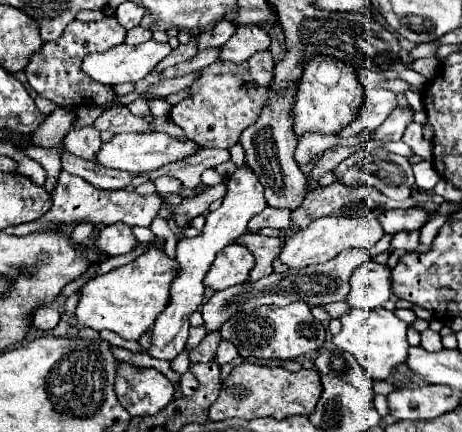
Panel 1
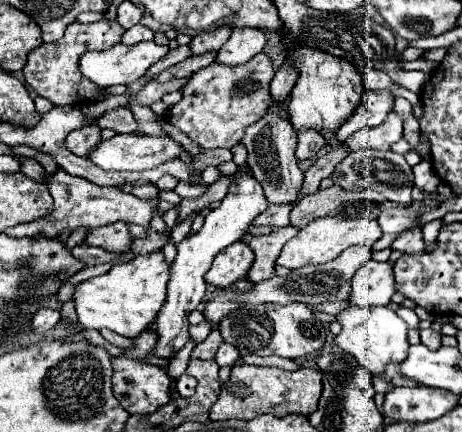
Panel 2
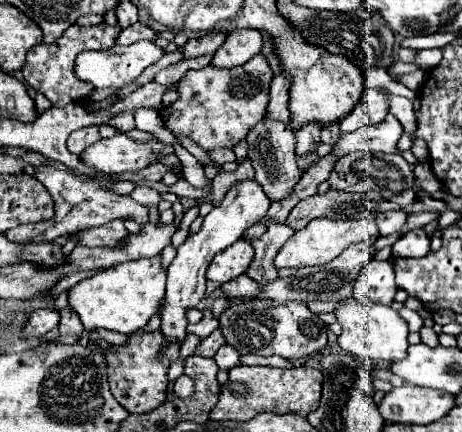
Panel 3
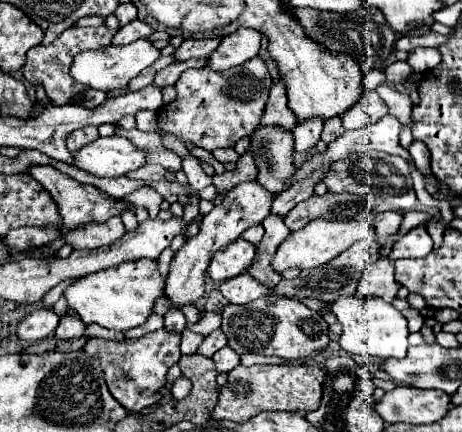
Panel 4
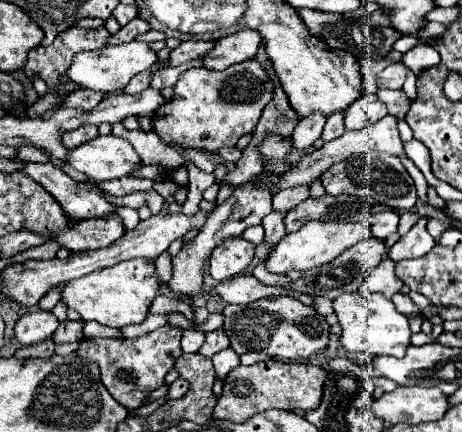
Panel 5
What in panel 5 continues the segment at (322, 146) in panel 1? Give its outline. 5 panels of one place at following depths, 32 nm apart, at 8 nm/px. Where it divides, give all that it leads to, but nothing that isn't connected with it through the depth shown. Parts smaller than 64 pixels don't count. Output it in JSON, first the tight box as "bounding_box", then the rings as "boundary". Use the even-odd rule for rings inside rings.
{"bounding_box":[292,114,326,150],"boundary":[[[314,114],[314,116],[306,116],[298,122],[298,126],[292,132],[292,140],[294,140],[294,148],[296,150],[306,150],[310,148],[322,134],[326,118],[322,114]]]}

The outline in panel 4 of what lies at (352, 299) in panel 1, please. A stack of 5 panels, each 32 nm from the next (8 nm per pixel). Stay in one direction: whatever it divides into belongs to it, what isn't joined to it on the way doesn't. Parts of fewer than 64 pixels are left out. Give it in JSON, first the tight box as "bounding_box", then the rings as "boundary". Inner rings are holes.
{"bounding_box":[356,258,400,302],"boundary":[[[390,258],[376,260],[362,272],[362,280],[358,282],[356,296],[362,300],[382,298],[384,302],[392,302],[400,284],[394,280],[394,262]]]}

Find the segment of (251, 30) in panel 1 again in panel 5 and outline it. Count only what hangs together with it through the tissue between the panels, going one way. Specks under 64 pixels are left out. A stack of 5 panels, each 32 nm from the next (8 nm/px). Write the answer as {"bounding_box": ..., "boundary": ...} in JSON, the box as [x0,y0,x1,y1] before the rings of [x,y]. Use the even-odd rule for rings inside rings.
{"bounding_box":[204,30,260,70],"boundary":[[[238,30],[226,38],[220,38],[214,50],[204,56],[204,66],[210,70],[226,70],[228,66],[252,60],[260,46],[260,34],[256,30]]]}

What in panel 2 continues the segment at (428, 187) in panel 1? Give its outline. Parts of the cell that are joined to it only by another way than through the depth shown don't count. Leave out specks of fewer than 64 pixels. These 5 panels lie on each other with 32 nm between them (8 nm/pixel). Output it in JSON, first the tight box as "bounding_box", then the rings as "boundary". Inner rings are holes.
{"bounding_box":[412,159,441,192],"boundary":[[[423,159],[422,162],[415,165],[412,170],[415,186],[422,186],[422,190],[425,192],[434,192],[437,190],[441,179],[433,170],[430,161]]]}

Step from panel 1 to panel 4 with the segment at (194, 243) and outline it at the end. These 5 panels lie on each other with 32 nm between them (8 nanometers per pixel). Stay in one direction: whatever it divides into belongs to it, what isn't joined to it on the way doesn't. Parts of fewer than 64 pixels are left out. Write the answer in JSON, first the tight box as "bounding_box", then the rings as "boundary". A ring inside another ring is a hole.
{"bounding_box":[164,182,272,334],"boundary":[[[242,182],[242,184],[236,184],[224,196],[224,200],[220,204],[216,204],[210,214],[204,216],[200,232],[184,242],[184,246],[176,252],[176,256],[170,264],[170,272],[166,278],[166,296],[170,300],[170,308],[164,314],[164,330],[166,332],[172,332],[172,334],[184,332],[188,320],[186,320],[184,312],[180,312],[180,306],[196,304],[204,296],[206,268],[208,268],[214,252],[218,252],[220,248],[228,246],[234,240],[238,240],[246,228],[260,224],[270,214],[270,206],[272,206],[272,196],[268,196],[268,192],[264,192],[264,188],[260,188],[258,182]]]}

